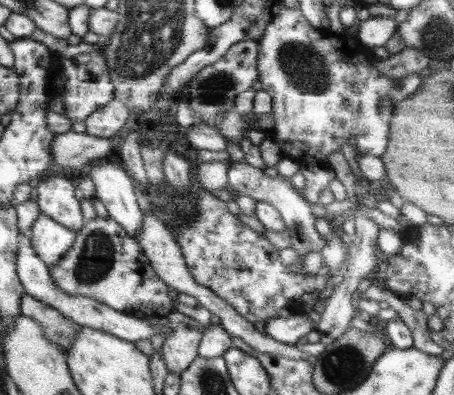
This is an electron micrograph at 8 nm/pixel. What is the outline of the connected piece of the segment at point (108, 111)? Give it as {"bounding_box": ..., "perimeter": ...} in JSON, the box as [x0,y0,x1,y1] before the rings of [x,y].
{"bounding_box":[84,99,130,139],"perimeter":[[[113,99],[108,105],[86,117],[84,134],[110,139],[124,127],[130,114],[126,104]]]}

